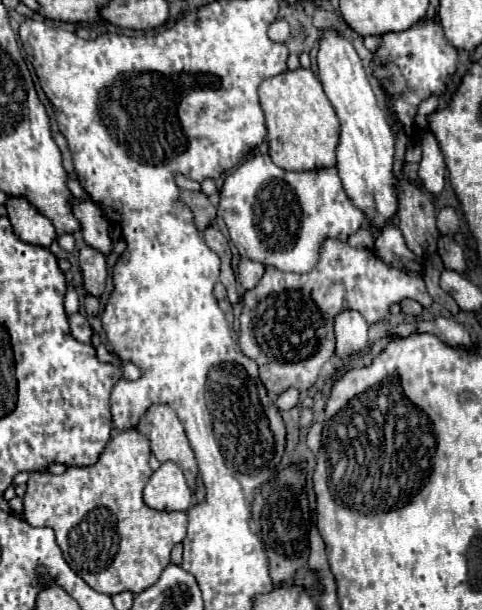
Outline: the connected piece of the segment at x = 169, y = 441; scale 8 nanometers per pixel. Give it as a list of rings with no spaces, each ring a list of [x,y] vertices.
[[[151,404],[137,424],[137,430],[149,438],[151,450],[159,462],[171,460],[181,466],[193,490],[199,468],[177,414],[167,404]]]

